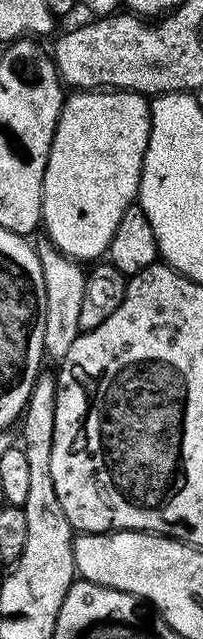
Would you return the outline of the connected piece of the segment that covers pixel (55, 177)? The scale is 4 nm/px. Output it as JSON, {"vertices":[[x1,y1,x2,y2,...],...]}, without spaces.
{"vertices":[[78,89,62,104,56,125,42,190,42,221,45,238,68,258,98,261,109,252,112,233,120,217,138,197,144,153,150,136,150,99,136,91]]}

